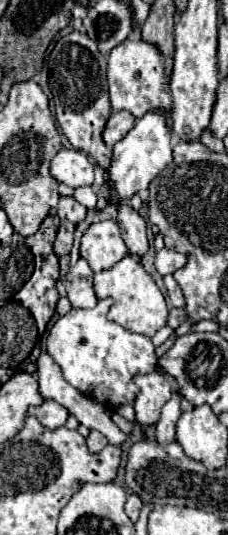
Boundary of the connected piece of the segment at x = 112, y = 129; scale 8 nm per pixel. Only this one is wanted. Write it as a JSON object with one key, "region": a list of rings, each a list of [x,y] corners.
{"region":[[[127,111],[113,113],[103,131],[105,145],[111,149],[119,139],[123,139],[123,135],[127,135],[127,131],[131,131],[133,125],[135,125],[135,119],[131,119],[131,115],[127,115]]]}

